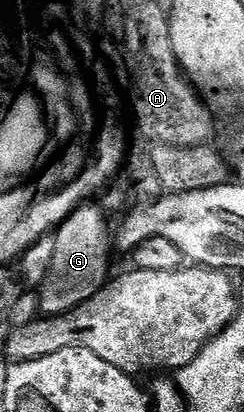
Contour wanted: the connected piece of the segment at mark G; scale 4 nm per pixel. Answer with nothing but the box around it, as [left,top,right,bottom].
[38,205,110,315]

